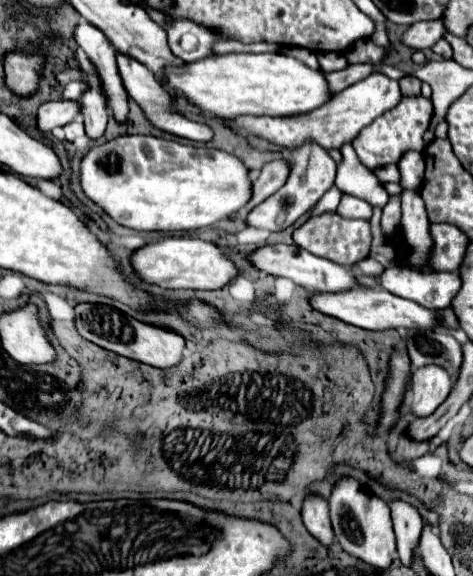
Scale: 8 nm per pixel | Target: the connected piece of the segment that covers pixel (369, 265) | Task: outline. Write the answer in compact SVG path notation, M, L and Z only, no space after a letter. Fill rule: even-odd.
M367 257L357 263L358 269L367 275L380 276L384 272L384 267L371 257Z

